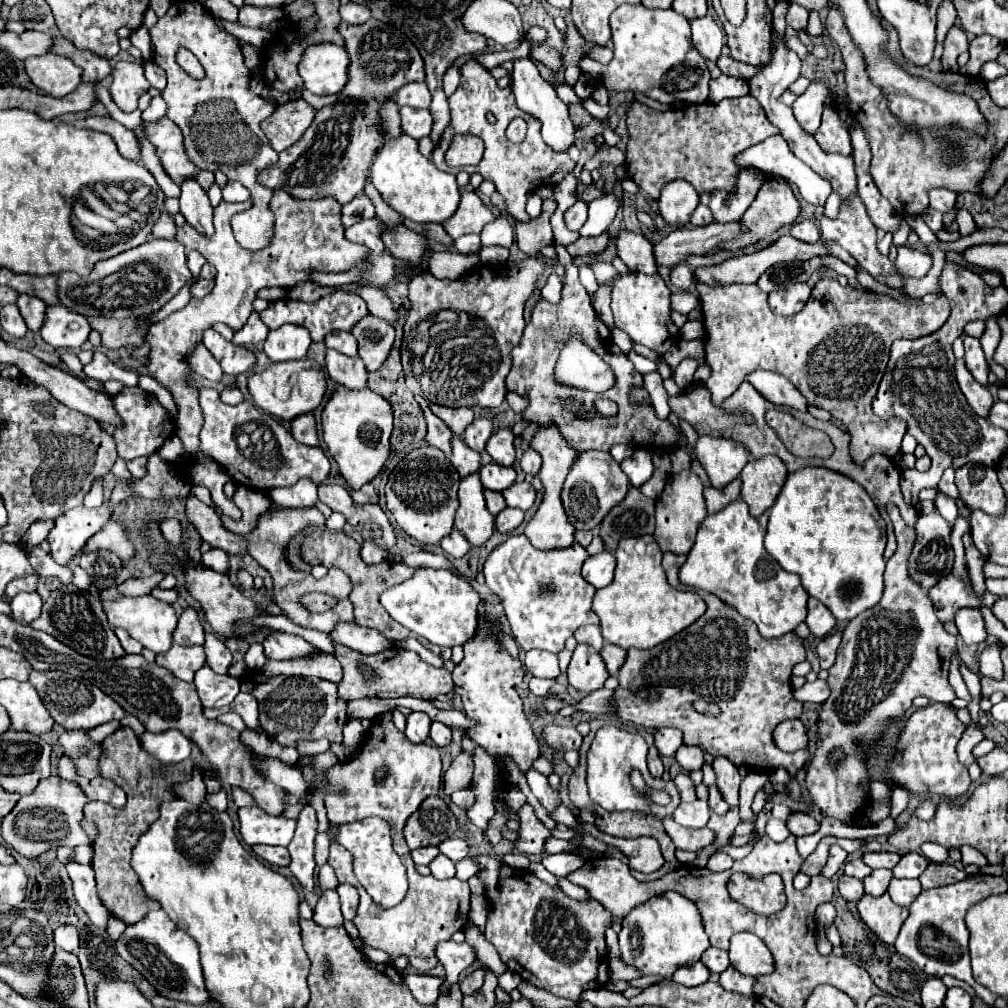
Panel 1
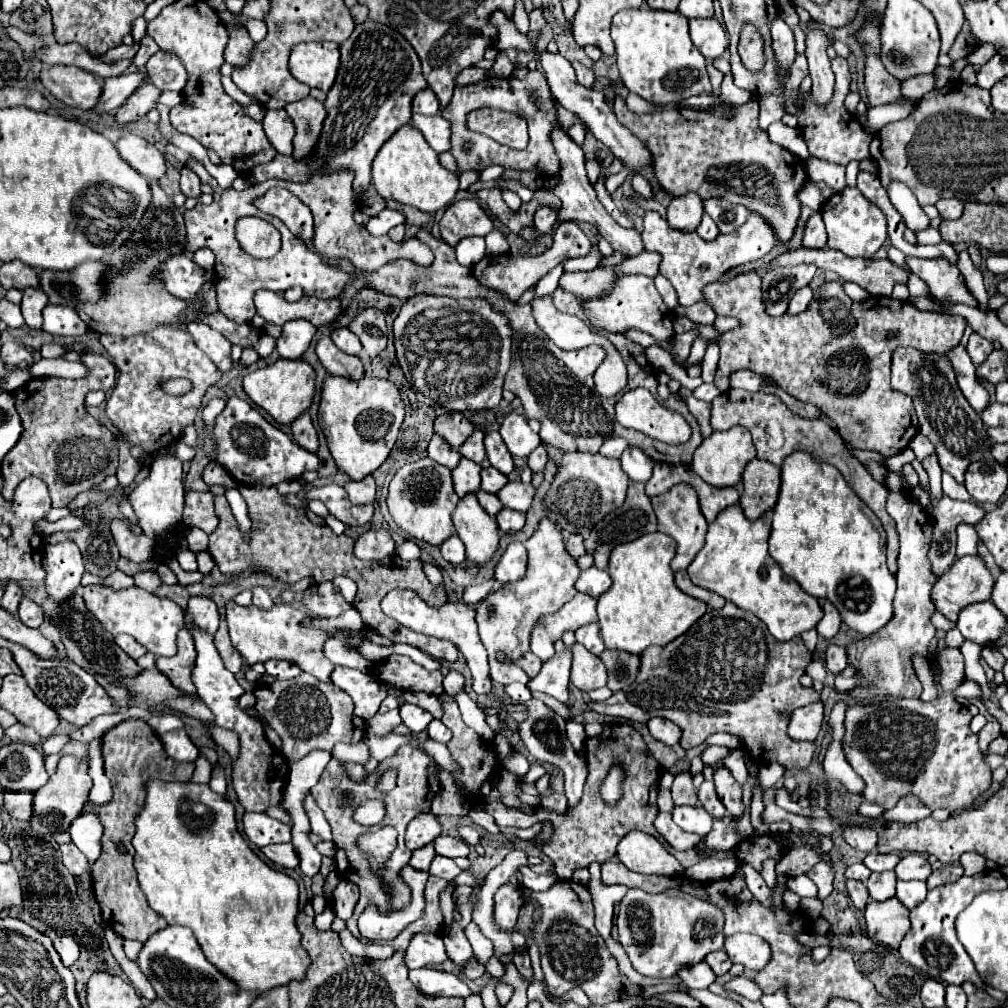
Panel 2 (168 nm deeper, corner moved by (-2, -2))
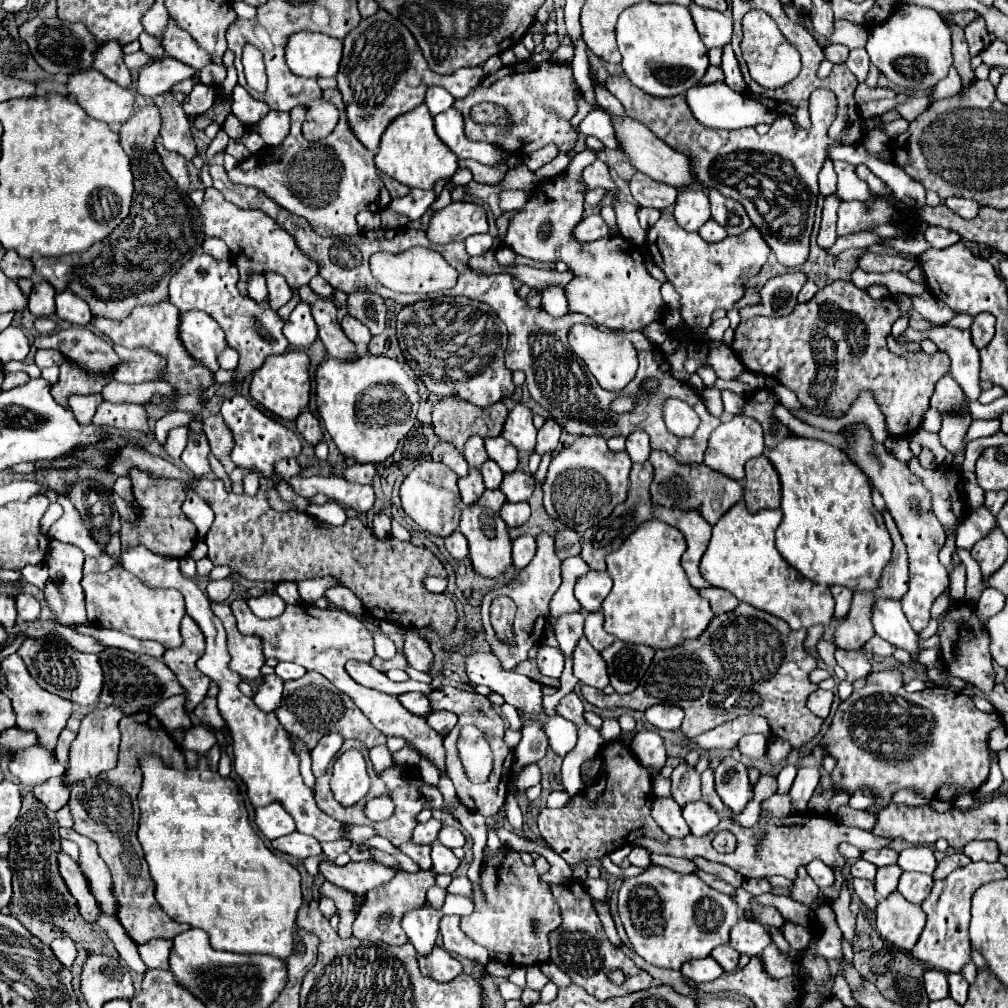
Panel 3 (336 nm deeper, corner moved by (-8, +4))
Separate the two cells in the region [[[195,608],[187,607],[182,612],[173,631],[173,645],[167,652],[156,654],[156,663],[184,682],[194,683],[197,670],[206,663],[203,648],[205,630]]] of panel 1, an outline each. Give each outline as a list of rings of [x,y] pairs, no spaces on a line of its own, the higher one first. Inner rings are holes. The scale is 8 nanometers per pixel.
[[[187,607],[178,618],[172,640],[174,643],[181,644],[181,646],[202,646],[206,636],[203,628],[199,612],[195,608]]]
[[[173,643],[167,652],[156,654],[156,663],[179,680],[194,683],[194,675],[206,663],[206,655],[203,646]]]

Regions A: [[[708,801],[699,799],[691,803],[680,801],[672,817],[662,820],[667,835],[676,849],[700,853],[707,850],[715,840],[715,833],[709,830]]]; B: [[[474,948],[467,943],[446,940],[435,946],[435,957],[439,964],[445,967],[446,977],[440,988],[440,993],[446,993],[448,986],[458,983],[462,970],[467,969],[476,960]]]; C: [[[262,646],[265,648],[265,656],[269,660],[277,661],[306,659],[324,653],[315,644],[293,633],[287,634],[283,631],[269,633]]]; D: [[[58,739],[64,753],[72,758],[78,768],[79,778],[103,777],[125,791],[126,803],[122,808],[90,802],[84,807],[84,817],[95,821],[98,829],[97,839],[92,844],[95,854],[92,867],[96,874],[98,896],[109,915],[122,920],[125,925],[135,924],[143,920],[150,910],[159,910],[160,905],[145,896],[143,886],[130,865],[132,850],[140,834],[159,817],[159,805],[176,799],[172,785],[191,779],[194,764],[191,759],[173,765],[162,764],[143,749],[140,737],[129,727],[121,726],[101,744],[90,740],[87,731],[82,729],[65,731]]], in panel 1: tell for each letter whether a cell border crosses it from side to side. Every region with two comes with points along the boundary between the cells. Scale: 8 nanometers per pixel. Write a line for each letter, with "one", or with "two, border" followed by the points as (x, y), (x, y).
A: two, border (672, 816), (677, 823), (685, 827), (705, 827)
B: one
C: one
D: two, border (101, 744), (100, 760), (100, 776)

